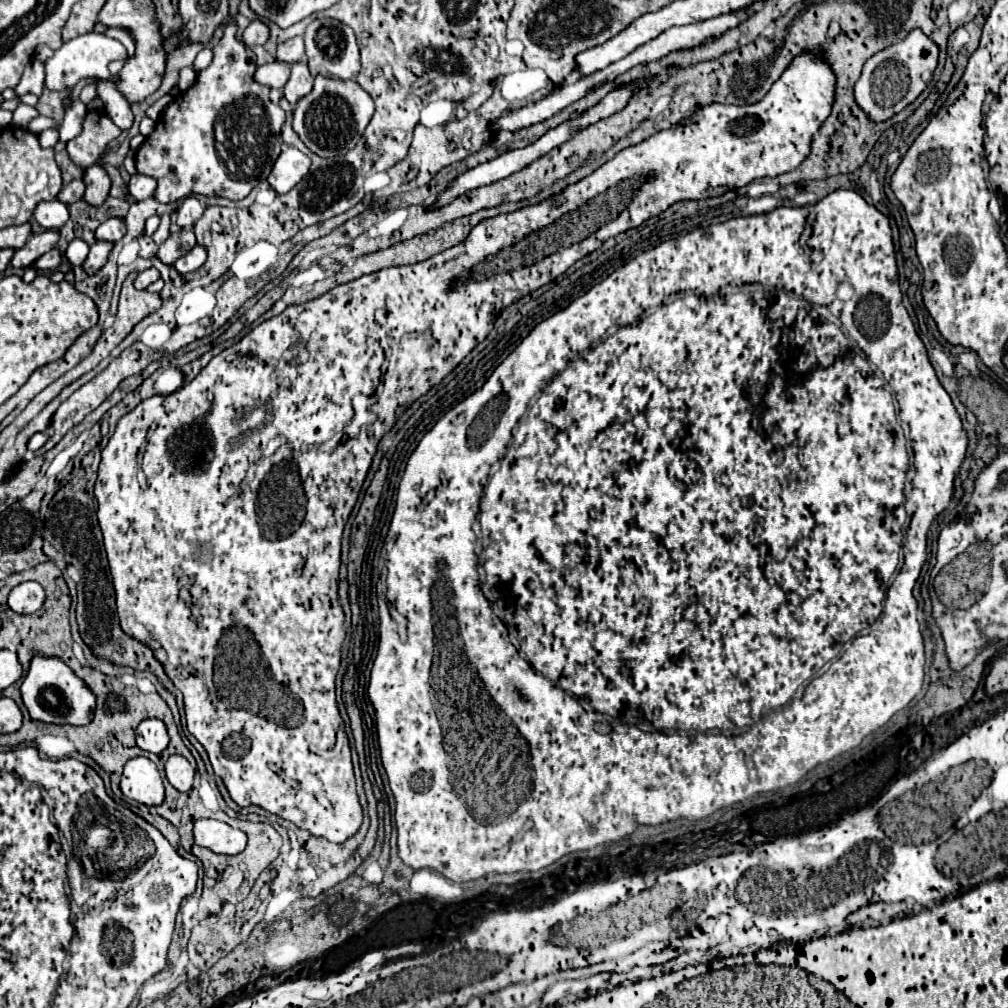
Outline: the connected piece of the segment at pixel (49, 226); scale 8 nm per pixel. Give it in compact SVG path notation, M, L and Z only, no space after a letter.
M60 200L40 202L34 210L34 220L46 230L60 230L60 226L68 222L68 206Z

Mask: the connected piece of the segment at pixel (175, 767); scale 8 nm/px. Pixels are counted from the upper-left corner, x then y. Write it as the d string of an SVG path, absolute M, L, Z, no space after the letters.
M170 756L166 766L166 778L178 792L188 792L192 788L192 778L196 770L190 766L190 762L184 756Z

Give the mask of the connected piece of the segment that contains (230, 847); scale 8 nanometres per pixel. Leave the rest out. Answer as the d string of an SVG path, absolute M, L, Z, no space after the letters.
M196 820L194 822L194 842L198 846L204 846L216 854L240 854L246 846L246 834L242 830L236 830L220 820Z

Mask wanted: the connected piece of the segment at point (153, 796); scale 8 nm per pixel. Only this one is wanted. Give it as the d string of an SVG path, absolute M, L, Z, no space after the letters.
M142 756L126 762L120 790L124 796L146 806L158 806L164 802L164 784L160 772L152 760Z

